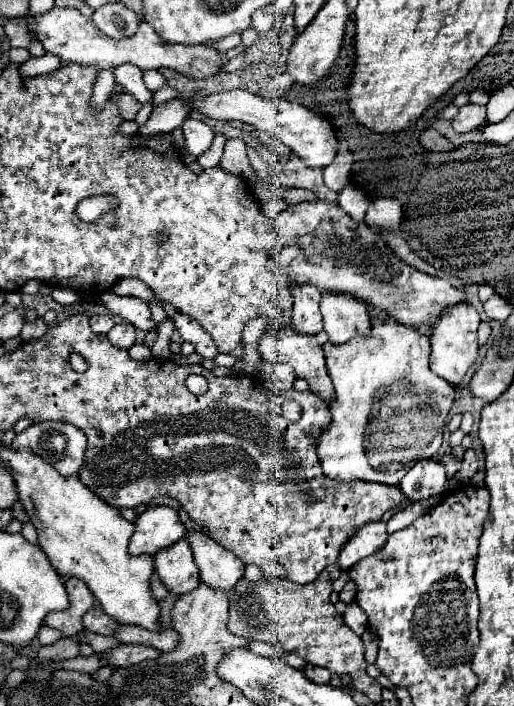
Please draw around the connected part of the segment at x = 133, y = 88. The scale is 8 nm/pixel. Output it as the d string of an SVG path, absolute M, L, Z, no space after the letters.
M119 65L119 67L115 67L115 81L119 85L123 85L127 89L127 93L131 93L141 103L147 103L153 97L153 93L145 87L145 83L141 79L141 69L135 67L135 65Z

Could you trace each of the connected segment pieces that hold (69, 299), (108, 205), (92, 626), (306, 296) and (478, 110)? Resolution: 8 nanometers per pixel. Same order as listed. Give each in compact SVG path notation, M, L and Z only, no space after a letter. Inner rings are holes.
M55 287L51 297L61 305L71 305L71 303L77 303L81 299L81 295L71 287Z
M103 195L103 197L87 197L77 205L77 215L83 221L95 221L103 213L111 211L115 207L115 197Z
M95 605L85 617L83 617L85 629L91 633L99 633L99 635L115 635L121 627L119 621L107 617L107 613L103 613L103 609L99 605Z
M311 285L293 287L293 329L297 333L319 333L323 329L323 317L319 313L321 291Z
M465 105L459 109L457 117L453 119L453 129L457 133L469 133L469 131L475 131L479 127L483 127L487 121L485 121L485 107L483 105Z

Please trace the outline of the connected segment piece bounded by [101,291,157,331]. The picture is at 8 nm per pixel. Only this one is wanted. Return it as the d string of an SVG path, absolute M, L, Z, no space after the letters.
M107 291L101 295L101 303L115 315L119 315L125 321L129 321L131 325L135 325L137 329L151 331L157 325L151 317L149 305L137 297L119 297L113 291Z

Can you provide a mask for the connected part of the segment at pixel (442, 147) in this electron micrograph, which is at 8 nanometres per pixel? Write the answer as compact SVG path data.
M425 129L421 133L421 145L427 149L427 151L453 151L455 145L451 141L447 141L443 135L439 135L435 129Z

